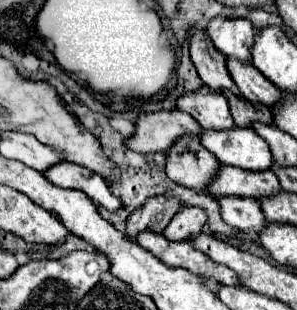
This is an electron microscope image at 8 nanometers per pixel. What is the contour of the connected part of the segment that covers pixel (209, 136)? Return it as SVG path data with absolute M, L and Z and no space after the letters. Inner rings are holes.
M233 128L233 130L223 130L223 132L205 130L201 144L225 166L237 166L249 172L265 172L265 170L271 170L273 166L271 150L267 142L263 142L263 138L259 138L259 134L255 134L255 130L251 128Z

